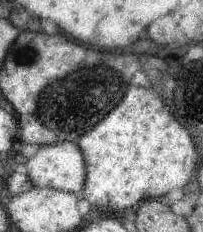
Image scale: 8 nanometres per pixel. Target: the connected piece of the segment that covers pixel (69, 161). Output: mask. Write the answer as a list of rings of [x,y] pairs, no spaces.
[[[77,142],[43,146],[25,164],[39,188],[56,188],[77,194],[85,189],[87,159]]]

